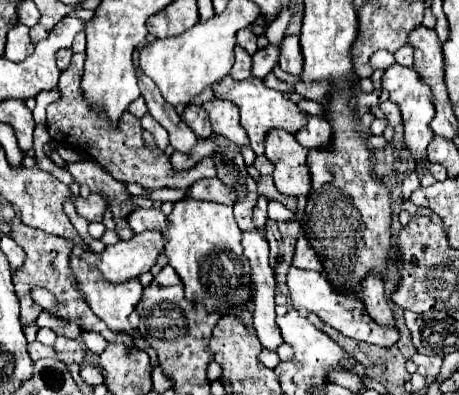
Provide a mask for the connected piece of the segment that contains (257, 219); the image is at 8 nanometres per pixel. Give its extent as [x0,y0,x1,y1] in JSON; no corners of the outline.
[253,196,269,228]

